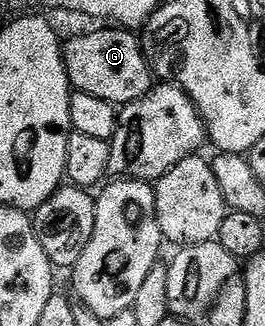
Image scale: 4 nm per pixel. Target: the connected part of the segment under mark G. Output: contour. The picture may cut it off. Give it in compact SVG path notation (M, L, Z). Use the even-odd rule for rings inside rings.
M111 29L115 31L91 31L88 35L75 35L63 43L63 64L67 66L67 76L72 88L81 93L90 93L93 97L101 97L101 101L109 101L116 105L126 105L143 99L151 91L153 76L151 64L143 52L140 36L131 29Z

